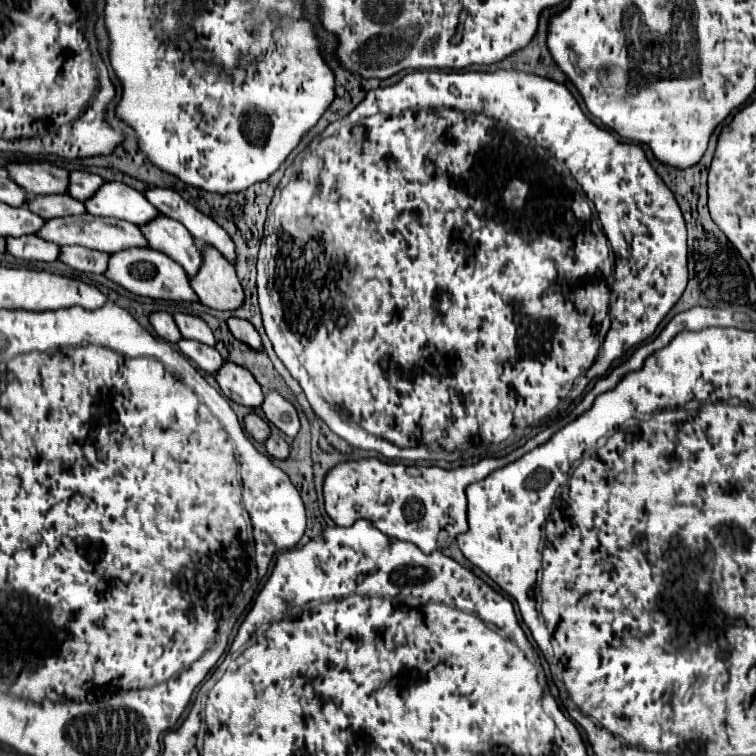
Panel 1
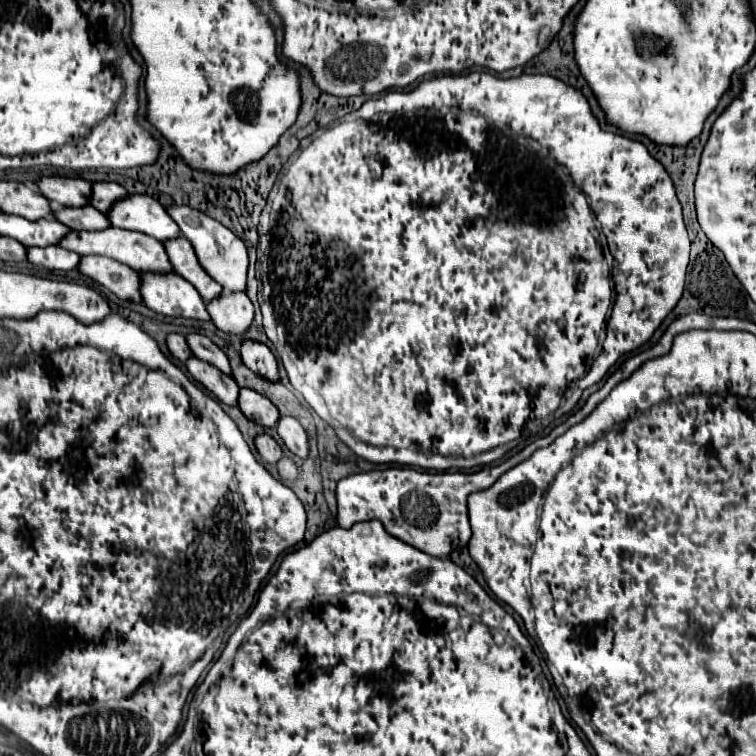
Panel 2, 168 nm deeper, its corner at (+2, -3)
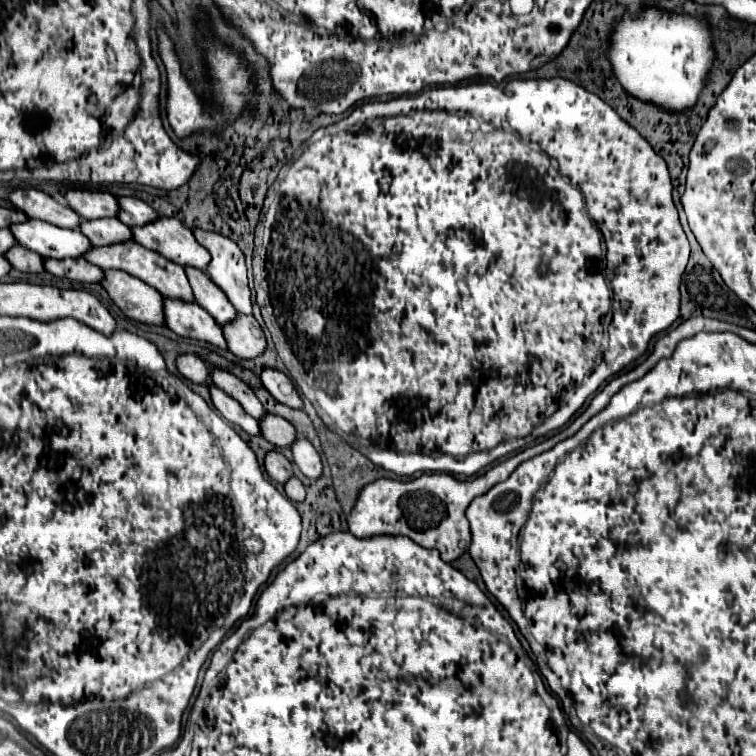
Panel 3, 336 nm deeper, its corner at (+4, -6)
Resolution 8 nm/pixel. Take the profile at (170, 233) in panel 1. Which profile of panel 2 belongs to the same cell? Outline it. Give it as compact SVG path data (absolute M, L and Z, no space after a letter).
M178 236L174 240L166 240L164 250L170 258L174 272L180 274L182 278L186 278L200 292L204 302L208 302L210 298L218 296L222 292L222 286L218 286L218 282L200 266L196 252L188 238Z

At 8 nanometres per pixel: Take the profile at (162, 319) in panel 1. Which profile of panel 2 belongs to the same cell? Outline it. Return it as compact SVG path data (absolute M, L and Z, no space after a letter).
M168 334L166 344L168 344L168 350L172 352L172 356L176 356L180 362L184 362L192 354L190 348L186 348L184 336L180 336L180 334Z

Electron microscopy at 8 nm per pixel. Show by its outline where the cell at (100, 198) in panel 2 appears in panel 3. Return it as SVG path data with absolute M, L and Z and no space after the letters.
M118 197L120 199L120 215L118 219L128 227L142 227L158 219L160 215L136 197Z

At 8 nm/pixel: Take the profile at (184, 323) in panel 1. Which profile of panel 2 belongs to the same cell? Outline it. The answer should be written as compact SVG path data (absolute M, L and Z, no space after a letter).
M194 332L194 334L186 336L186 342L188 342L188 346L190 346L190 350L192 350L192 354L196 358L200 358L200 360L216 366L218 370L222 370L226 374L230 374L230 364L228 364L226 354L208 336Z

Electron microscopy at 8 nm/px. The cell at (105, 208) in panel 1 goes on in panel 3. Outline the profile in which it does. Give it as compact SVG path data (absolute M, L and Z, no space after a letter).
M160 217L158 221L144 227L134 227L132 231L134 239L142 247L160 253L172 263L200 271L206 271L210 263L208 251L196 241L194 233L174 217Z

